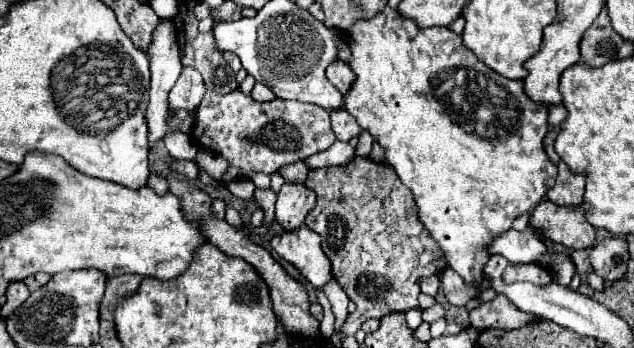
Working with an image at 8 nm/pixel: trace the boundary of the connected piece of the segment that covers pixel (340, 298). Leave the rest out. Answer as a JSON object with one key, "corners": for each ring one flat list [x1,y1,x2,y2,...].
{"corners":[[329,278,325,286,321,286,321,292,327,296,327,300,333,306,333,314,335,314,335,332,341,330,341,324,347,318,347,304,349,304,349,296,345,294,345,290,339,286,337,278]]}

